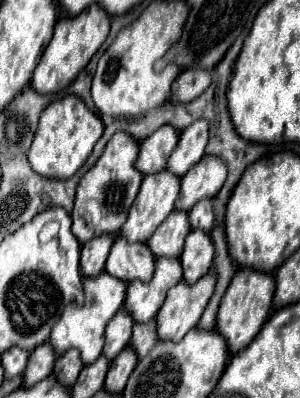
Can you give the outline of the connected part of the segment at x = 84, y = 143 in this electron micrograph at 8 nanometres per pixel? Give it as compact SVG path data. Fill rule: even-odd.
M68 94L62 100L52 102L42 112L38 130L36 130L32 146L30 146L30 166L34 168L34 172L38 172L44 178L68 180L86 162L94 144L102 136L102 132L104 132L104 124L100 120L100 116L90 112L78 96Z

